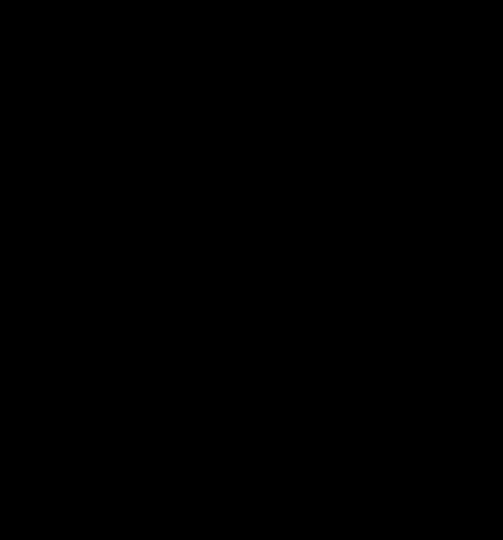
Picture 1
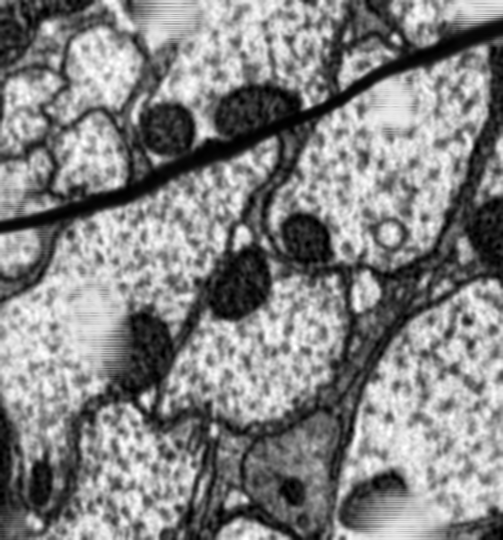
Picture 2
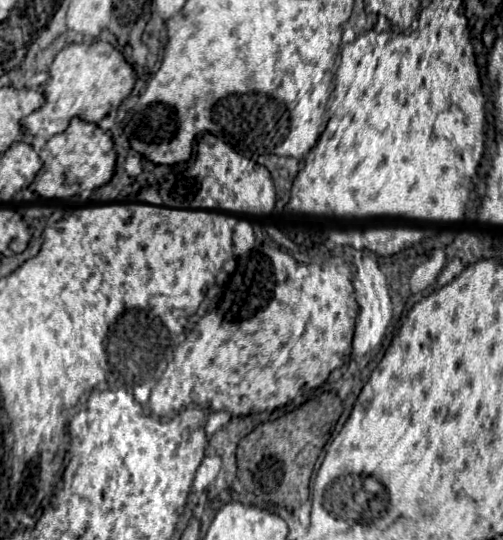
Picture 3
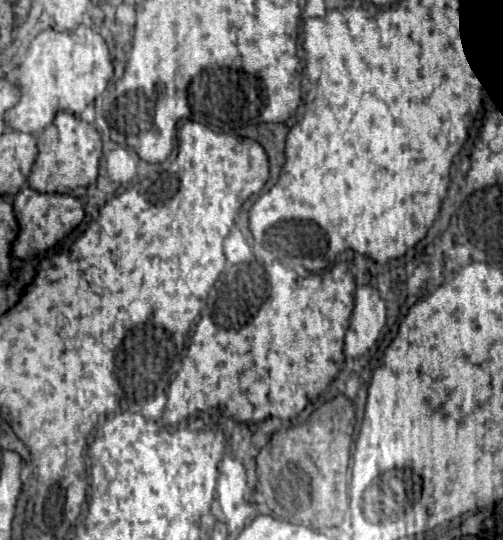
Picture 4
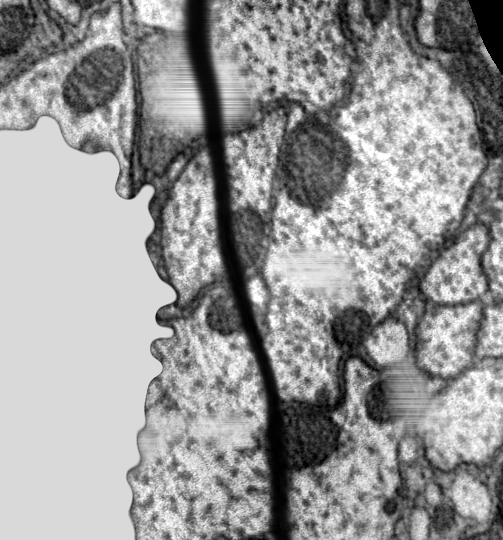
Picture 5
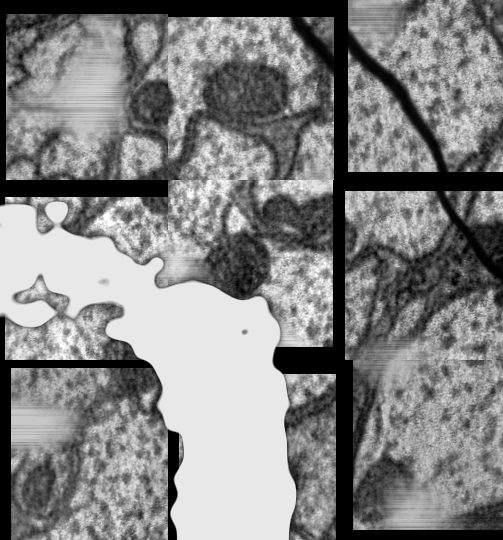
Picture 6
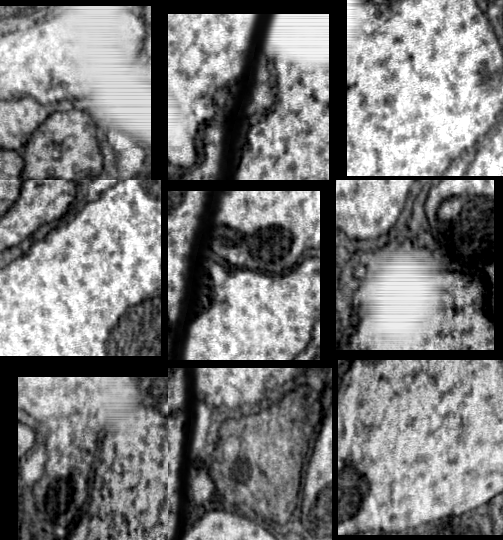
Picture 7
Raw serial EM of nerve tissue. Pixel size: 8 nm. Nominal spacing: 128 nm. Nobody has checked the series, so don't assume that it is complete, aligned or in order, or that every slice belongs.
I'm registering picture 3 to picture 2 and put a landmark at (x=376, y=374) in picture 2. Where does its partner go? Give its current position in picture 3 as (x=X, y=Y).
(x=384, y=369)

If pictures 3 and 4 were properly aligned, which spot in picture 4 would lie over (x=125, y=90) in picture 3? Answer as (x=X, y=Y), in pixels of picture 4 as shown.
(x=108, y=77)

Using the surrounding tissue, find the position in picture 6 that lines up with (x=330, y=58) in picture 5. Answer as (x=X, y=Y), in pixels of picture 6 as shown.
(x=102, y=447)

